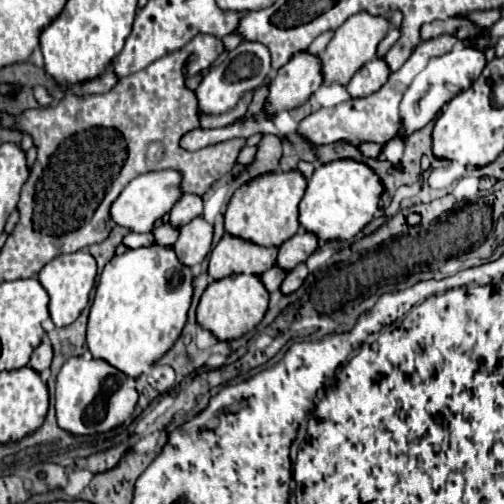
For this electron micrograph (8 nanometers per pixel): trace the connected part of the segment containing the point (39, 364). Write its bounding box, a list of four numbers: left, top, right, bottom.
[28,340,52,374]

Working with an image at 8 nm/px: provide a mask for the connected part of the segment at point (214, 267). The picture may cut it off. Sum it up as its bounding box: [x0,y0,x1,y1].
[208,234,278,280]

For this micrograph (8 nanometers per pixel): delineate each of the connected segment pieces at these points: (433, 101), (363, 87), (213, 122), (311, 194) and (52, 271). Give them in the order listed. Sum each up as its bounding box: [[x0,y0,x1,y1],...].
[[400,42,486,136],[348,58,390,98],[200,92,252,128],[298,160,382,242],[38,250,96,328]]

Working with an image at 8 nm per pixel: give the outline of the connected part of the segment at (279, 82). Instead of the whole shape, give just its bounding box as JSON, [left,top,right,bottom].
[264,52,320,120]

